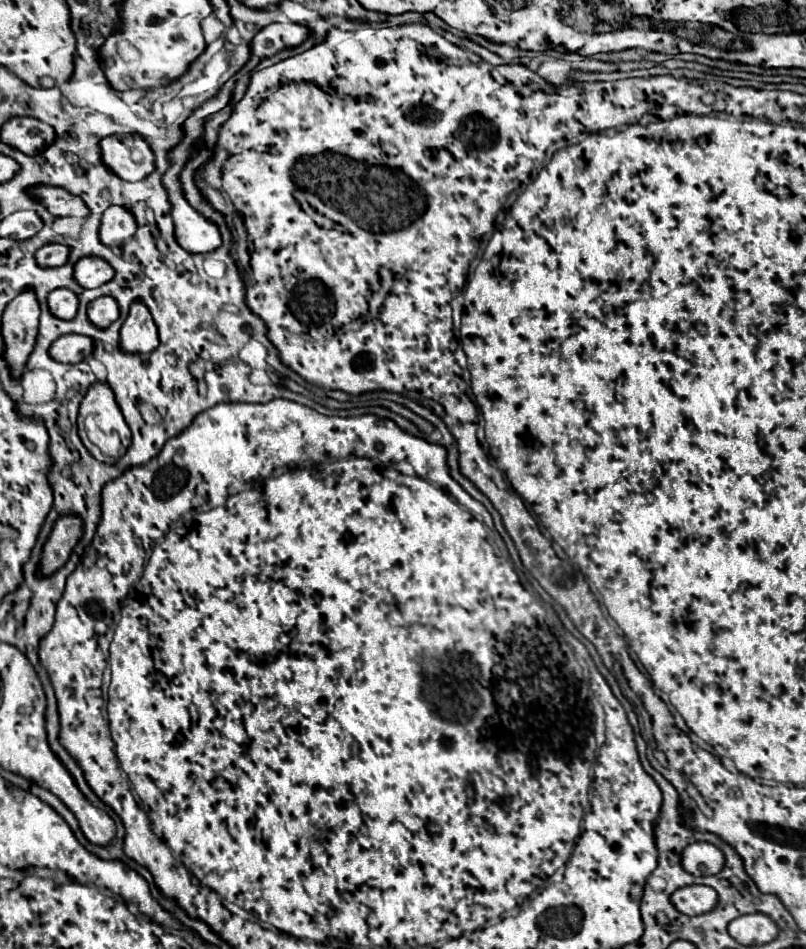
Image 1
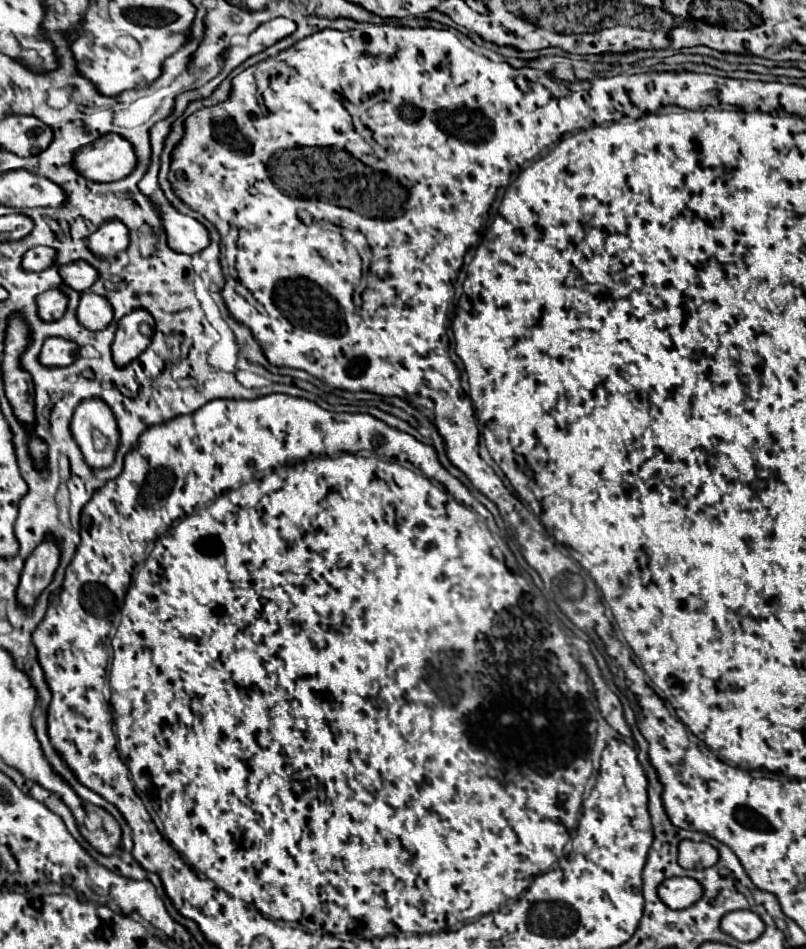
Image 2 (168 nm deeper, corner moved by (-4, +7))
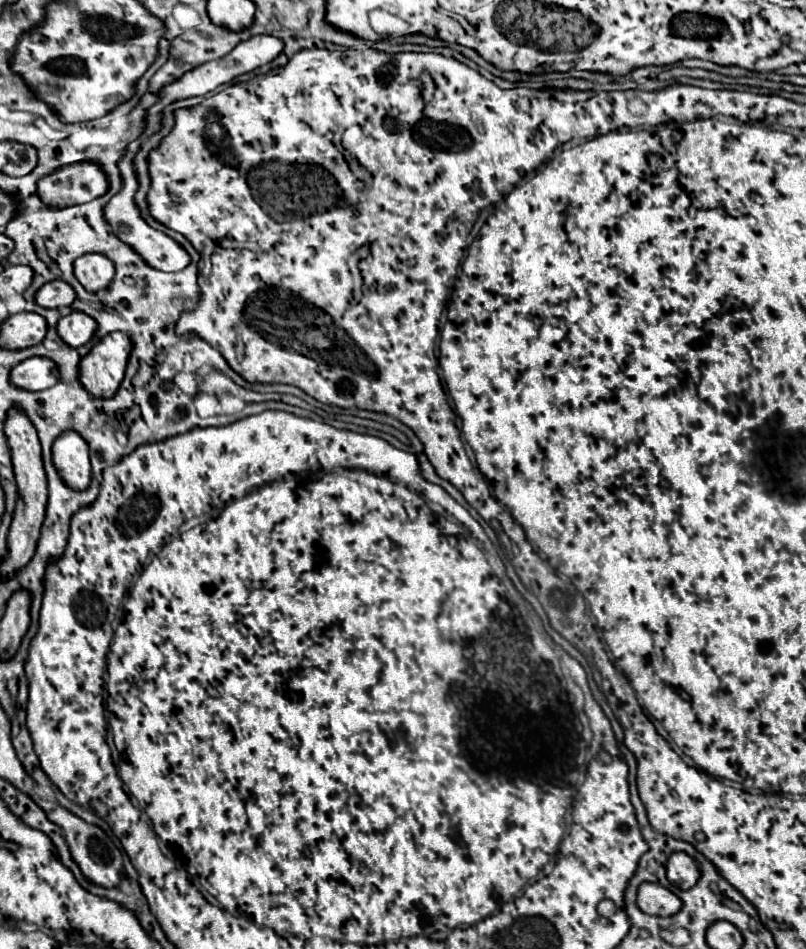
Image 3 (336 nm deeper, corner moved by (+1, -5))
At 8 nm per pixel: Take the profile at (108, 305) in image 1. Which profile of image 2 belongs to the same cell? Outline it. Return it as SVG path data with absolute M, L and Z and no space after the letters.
M82 292L76 316L88 330L104 330L112 322L114 310L104 296L94 292Z

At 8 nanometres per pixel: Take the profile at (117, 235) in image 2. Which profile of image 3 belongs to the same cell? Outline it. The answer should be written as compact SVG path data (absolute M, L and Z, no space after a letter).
M85 254L75 260L75 278L87 292L97 292L107 288L115 276L113 262L101 254Z

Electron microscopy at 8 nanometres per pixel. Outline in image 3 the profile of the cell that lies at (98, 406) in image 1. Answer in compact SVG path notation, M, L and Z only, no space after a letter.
M73 430L61 434L51 448L53 466L59 478L73 490L85 490L91 478L91 462L89 462L89 448L79 434Z

